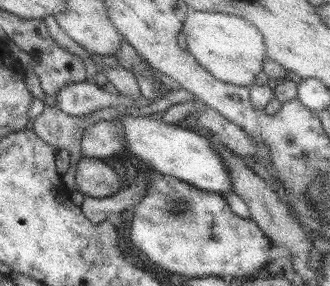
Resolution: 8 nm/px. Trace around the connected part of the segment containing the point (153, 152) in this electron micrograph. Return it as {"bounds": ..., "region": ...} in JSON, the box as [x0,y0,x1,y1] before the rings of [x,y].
{"bounds":[115,112,233,195],"region":[[[148,112],[141,117],[121,115],[115,119],[121,120],[123,124],[121,136],[125,138],[127,154],[133,154],[141,160],[145,164],[145,170],[170,175],[199,189],[222,195],[233,191],[231,174],[223,159],[207,140],[207,135],[185,129],[177,123],[169,124],[156,118],[152,119]]]}

